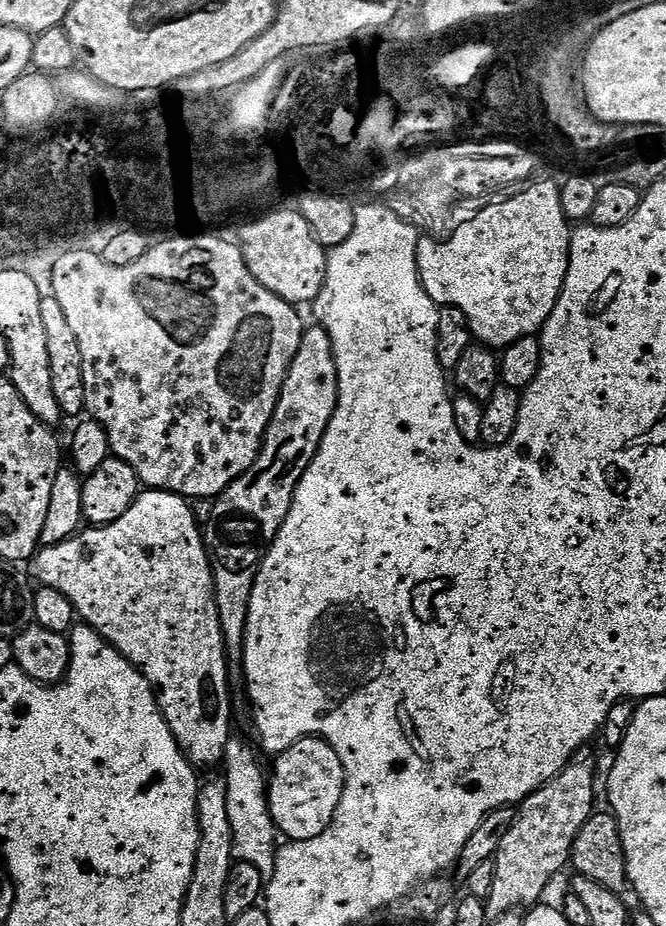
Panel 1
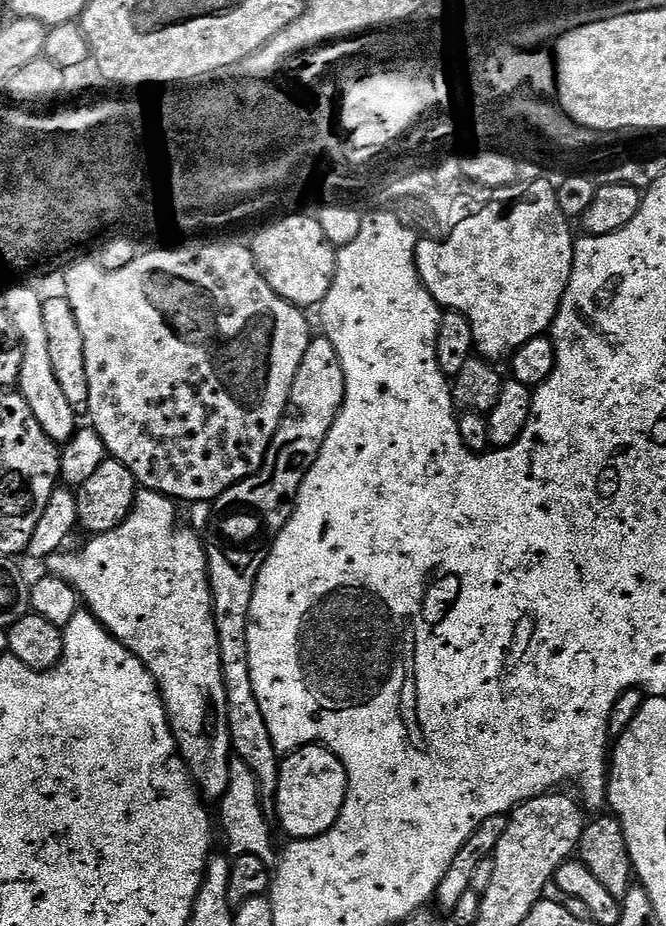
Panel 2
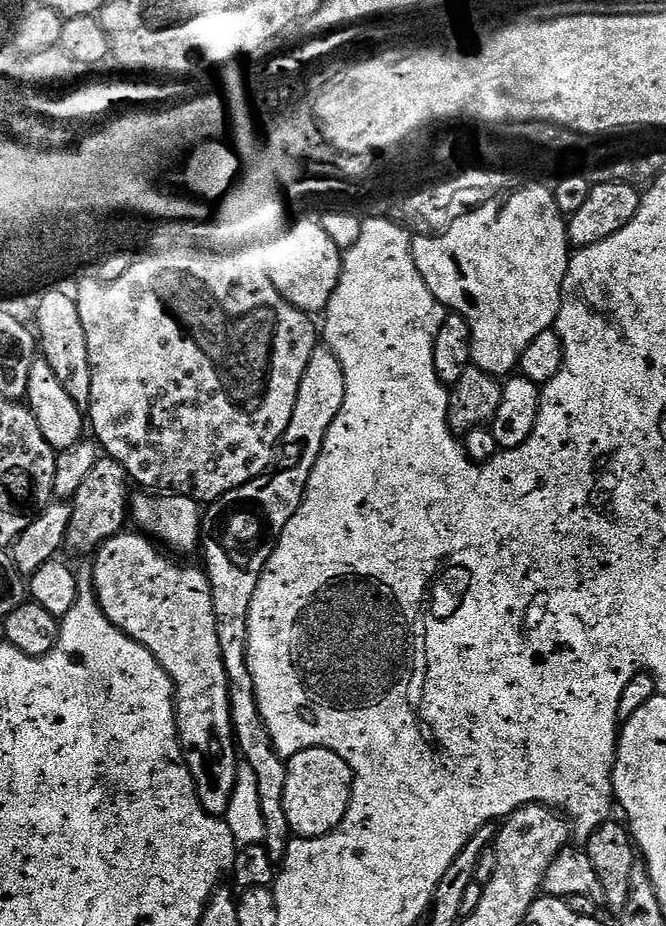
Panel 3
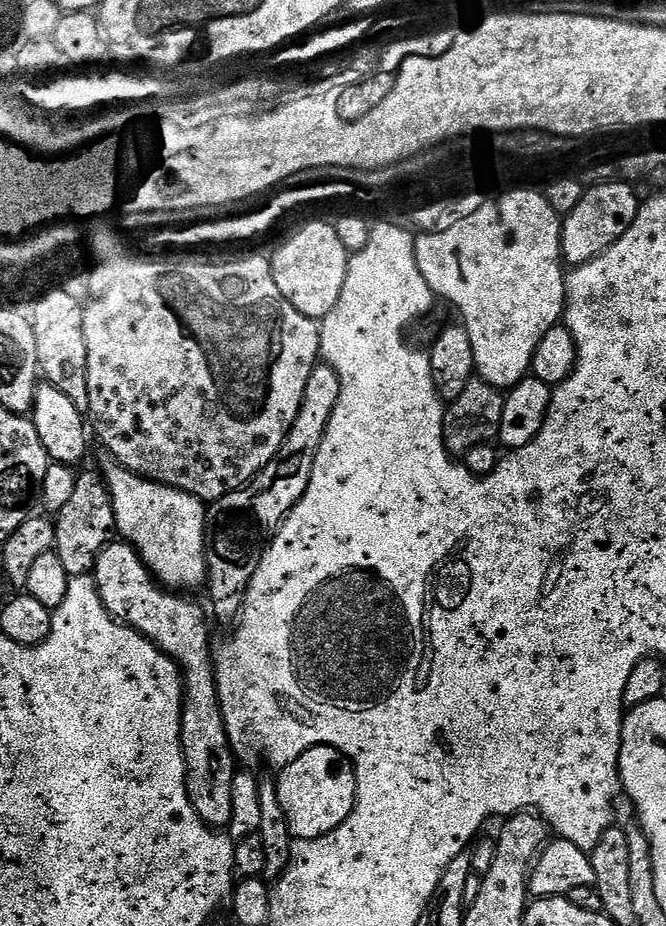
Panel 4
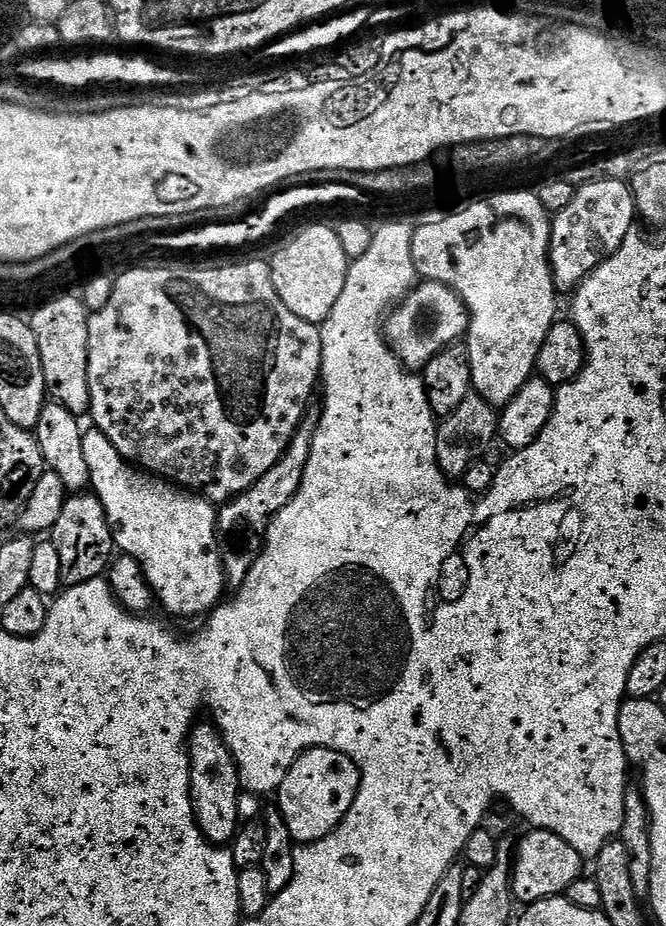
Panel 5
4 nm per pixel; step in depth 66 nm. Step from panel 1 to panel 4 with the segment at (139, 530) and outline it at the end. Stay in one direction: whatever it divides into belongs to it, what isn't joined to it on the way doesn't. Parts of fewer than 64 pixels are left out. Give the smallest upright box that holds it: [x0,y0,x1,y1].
[94,542,238,829]

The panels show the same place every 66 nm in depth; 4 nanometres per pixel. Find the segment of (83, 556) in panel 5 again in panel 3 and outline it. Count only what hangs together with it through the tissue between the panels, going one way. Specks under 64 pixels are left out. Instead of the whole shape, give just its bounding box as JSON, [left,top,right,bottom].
[67,458,130,553]

